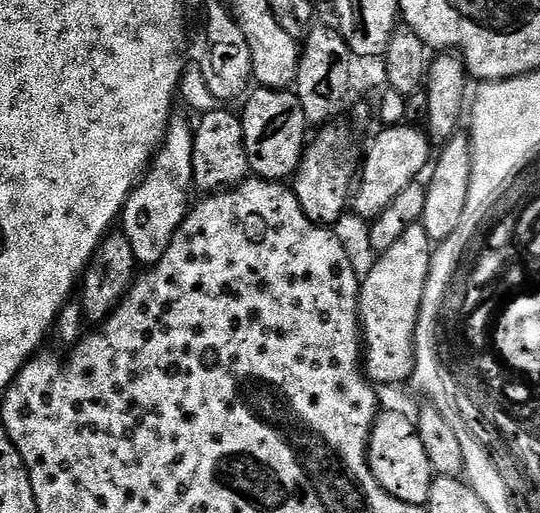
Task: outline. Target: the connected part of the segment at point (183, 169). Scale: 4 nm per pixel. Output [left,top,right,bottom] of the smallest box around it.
[121,114,195,266]

